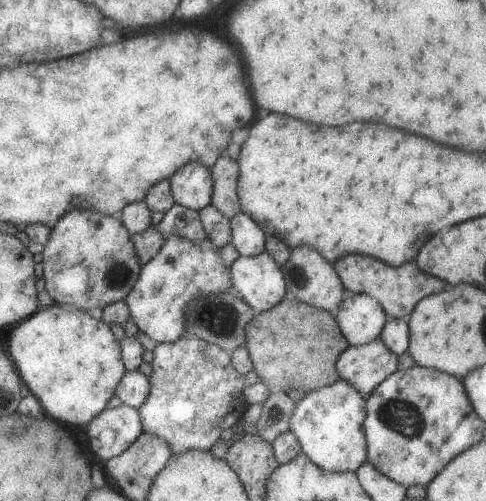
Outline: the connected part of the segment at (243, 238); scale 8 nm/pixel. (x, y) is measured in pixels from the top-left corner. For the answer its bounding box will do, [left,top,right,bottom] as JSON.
[231,213,265,257]

